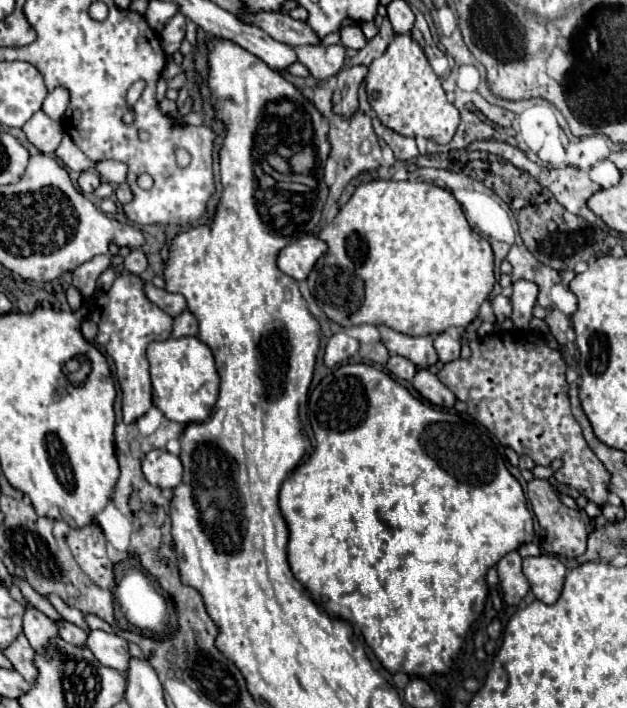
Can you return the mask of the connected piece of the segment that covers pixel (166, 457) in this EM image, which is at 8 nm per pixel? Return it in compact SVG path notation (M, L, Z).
M155 449L145 455L143 473L151 485L161 489L175 489L181 483L183 465L177 455L171 455L163 449Z

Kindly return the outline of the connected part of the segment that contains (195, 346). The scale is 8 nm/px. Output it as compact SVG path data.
M169 337L165 341L153 341L147 349L147 359L151 365L151 381L153 381L153 403L157 409L163 411L163 415L177 423L201 423L211 415L211 409L217 403L219 397L219 375L215 369L215 359L211 349L199 341L197 337Z

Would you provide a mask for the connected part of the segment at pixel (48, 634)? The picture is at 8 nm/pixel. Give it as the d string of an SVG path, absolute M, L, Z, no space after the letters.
M25 609L23 633L27 635L35 653L39 653L39 655L45 655L51 639L59 637L57 625L37 609Z

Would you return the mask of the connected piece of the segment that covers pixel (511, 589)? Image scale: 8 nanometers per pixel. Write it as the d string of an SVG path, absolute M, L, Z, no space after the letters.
M517 551L507 553L499 563L497 563L497 573L499 573L499 583L503 589L503 599L507 605L519 605L521 599L529 591L529 583L521 571L521 555Z

